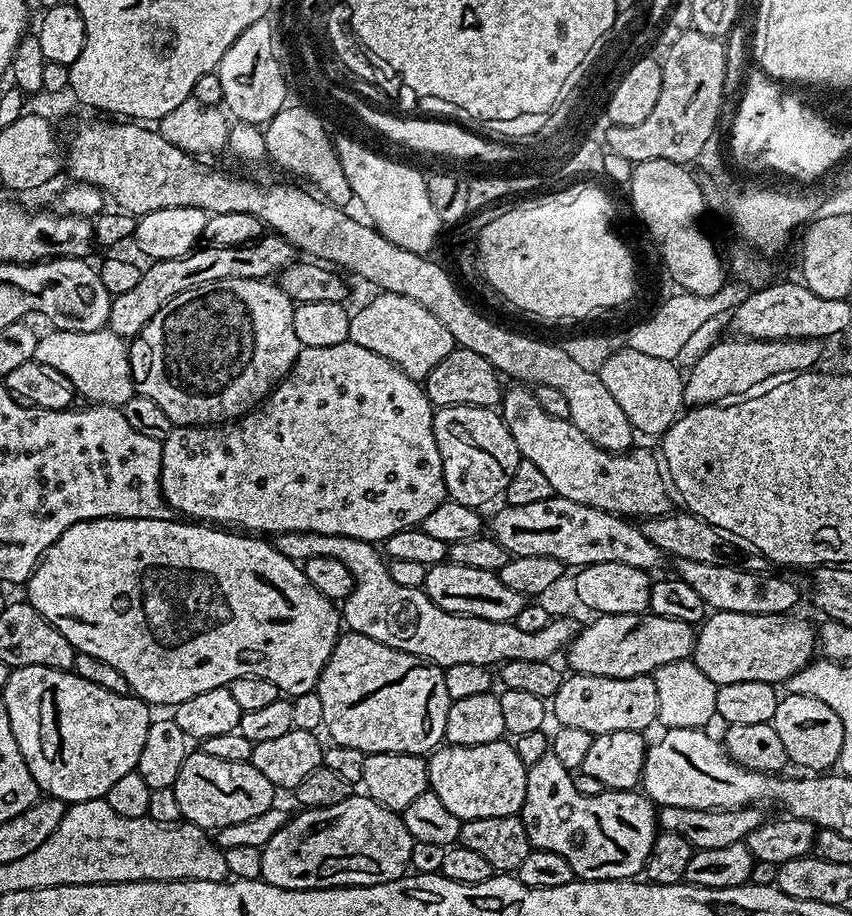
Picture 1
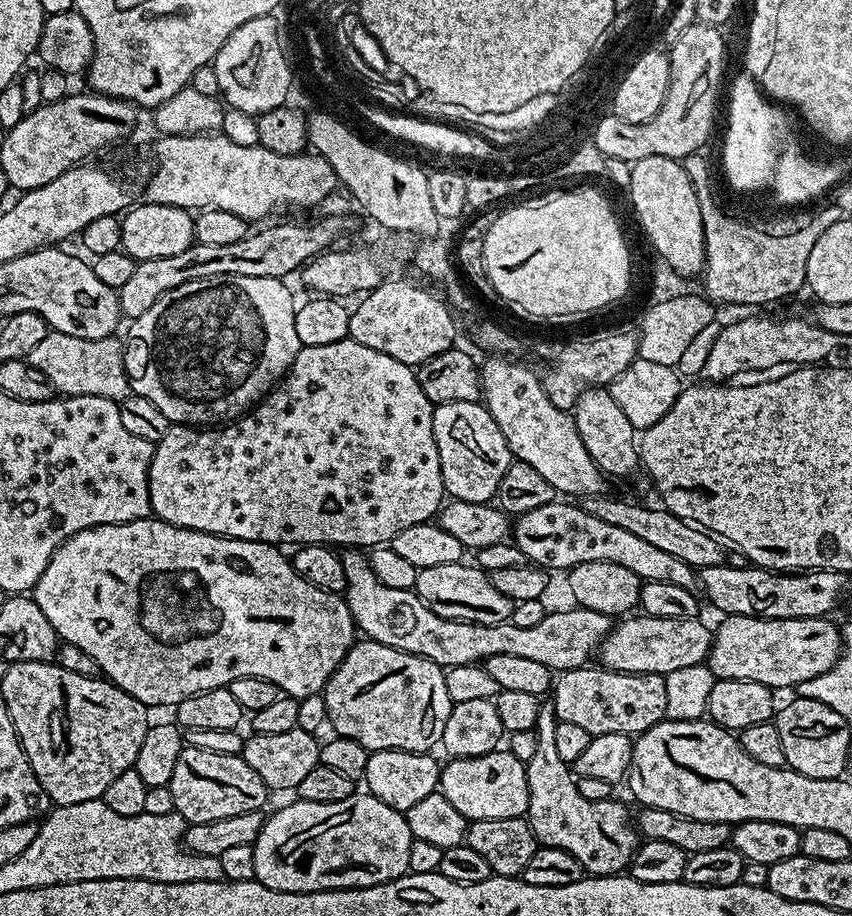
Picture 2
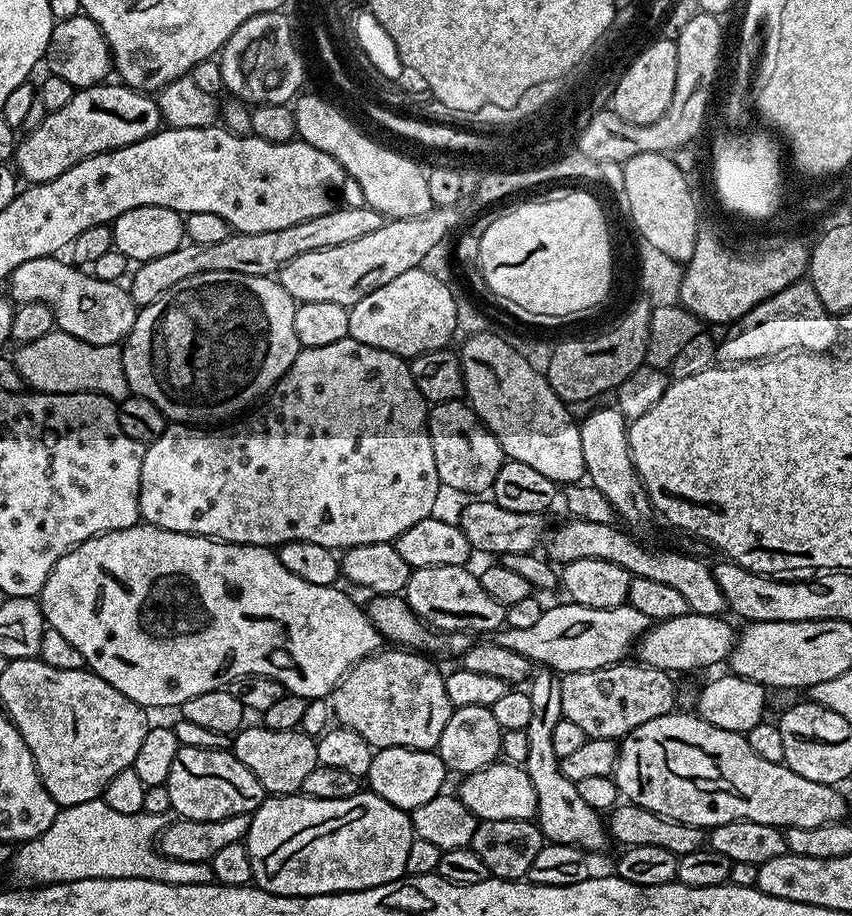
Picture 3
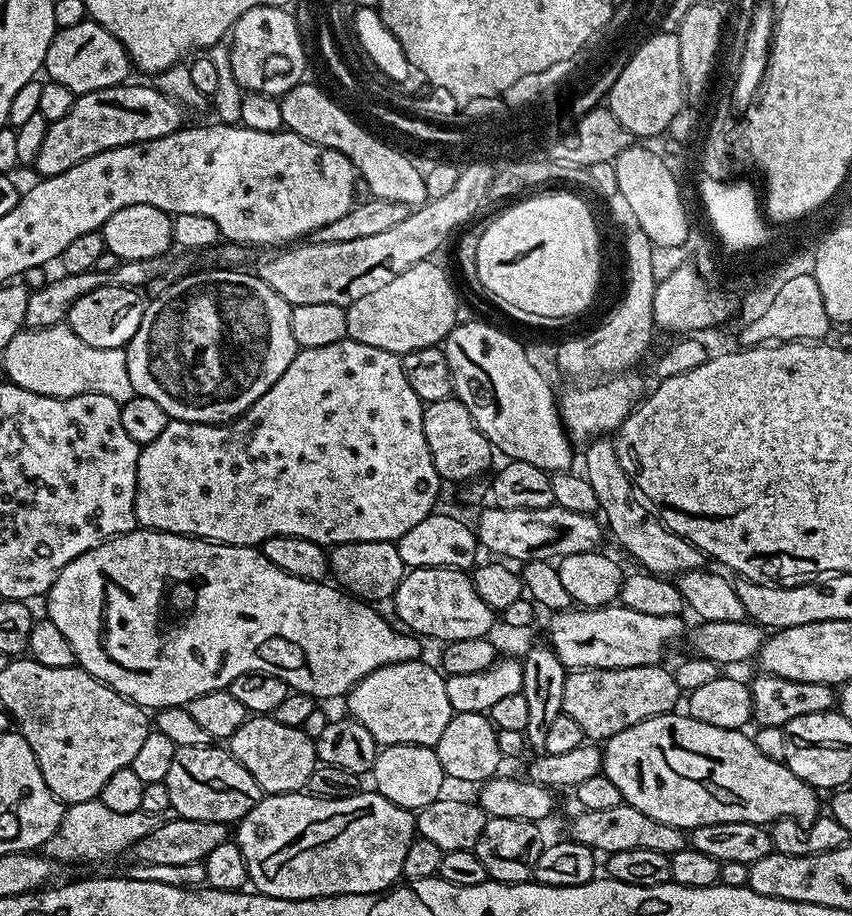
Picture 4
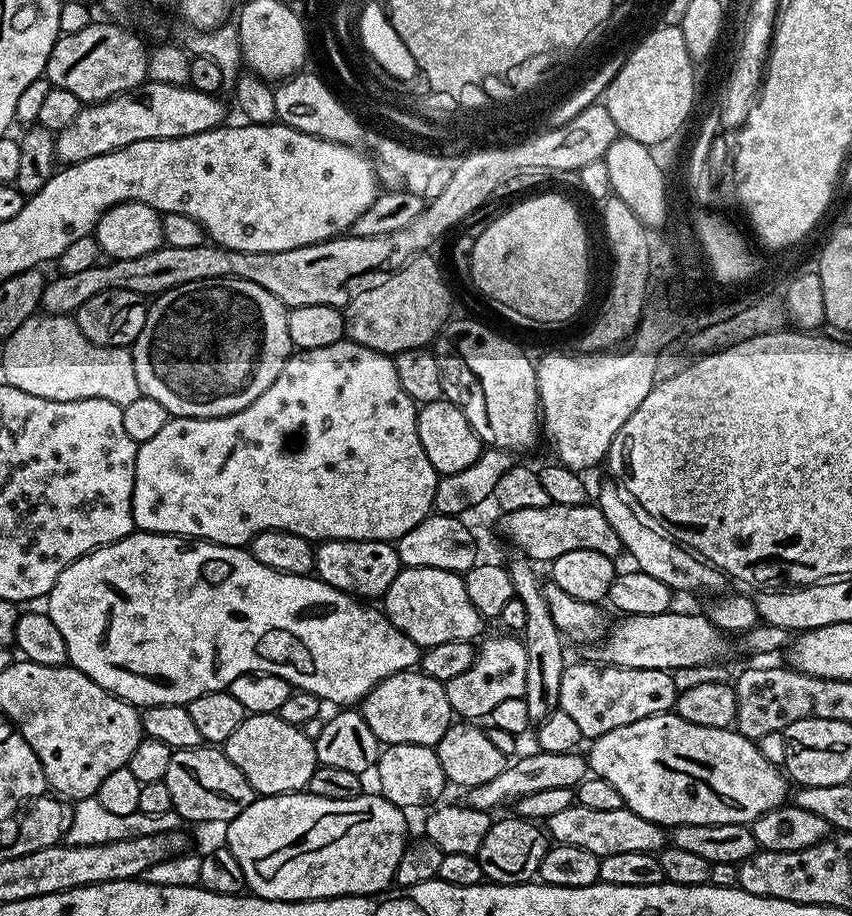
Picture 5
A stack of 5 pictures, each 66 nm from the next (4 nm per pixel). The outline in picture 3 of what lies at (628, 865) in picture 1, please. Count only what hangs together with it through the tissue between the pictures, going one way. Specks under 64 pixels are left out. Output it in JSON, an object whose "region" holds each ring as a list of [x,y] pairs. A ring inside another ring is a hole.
{"region":[[[541,667],[533,671],[526,691],[531,707],[530,726],[526,730],[530,742],[530,754],[526,754],[526,762],[522,767],[528,773],[530,782],[534,782],[535,823],[539,824],[545,841],[553,844],[572,844],[576,848],[584,849],[588,854],[600,852],[610,844],[605,817],[596,812],[594,806],[586,806],[586,802],[582,802],[582,797],[578,795],[576,789],[576,781],[562,774],[560,761],[554,754],[552,735],[554,726],[562,718],[560,676],[551,668]]]}

